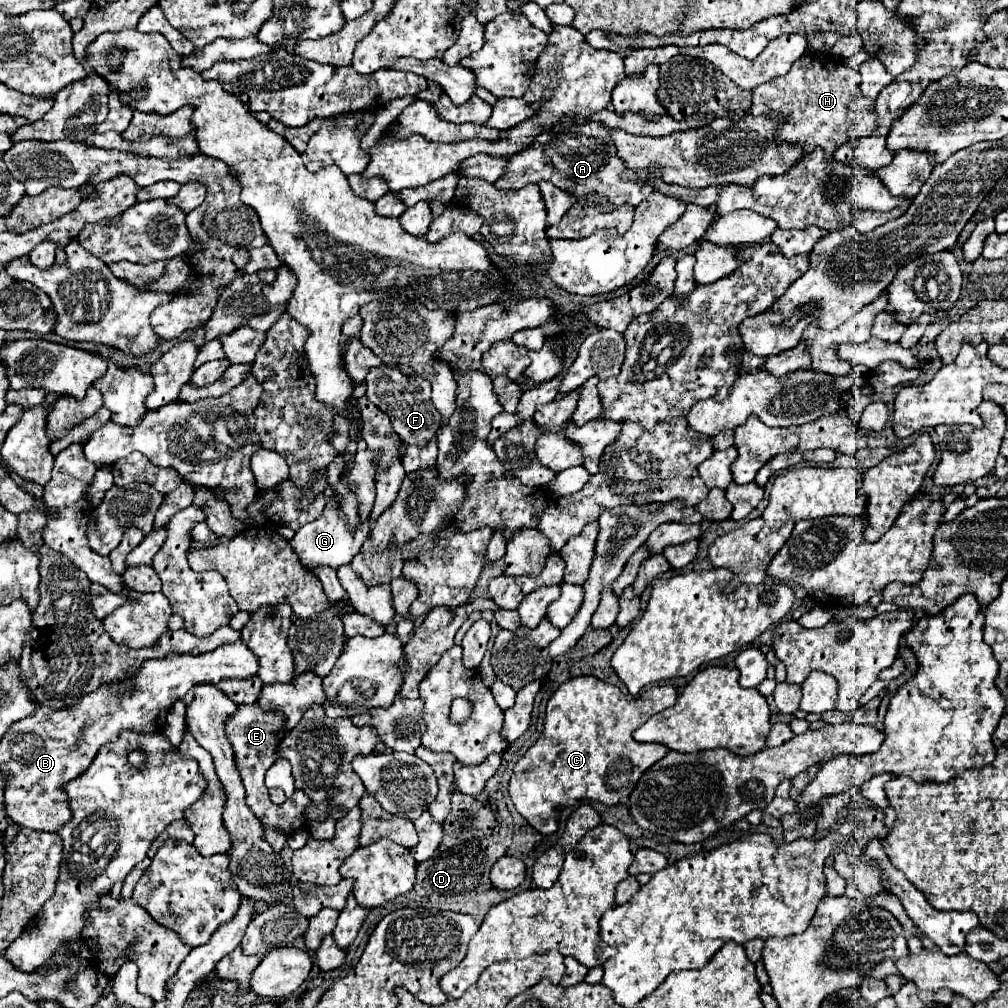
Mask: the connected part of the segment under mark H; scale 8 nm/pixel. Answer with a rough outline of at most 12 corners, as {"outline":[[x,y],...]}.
{"outline":[[804,55],[754,89],[776,143],[828,159],[876,129],[859,71]]}

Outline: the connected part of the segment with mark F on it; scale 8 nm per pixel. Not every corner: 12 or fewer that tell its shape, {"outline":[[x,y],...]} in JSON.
{"outline":[[382,365],[366,397],[390,417],[404,443],[424,447],[442,417],[430,385]]}

